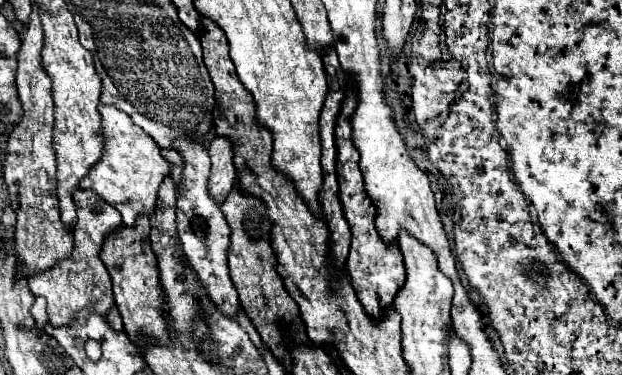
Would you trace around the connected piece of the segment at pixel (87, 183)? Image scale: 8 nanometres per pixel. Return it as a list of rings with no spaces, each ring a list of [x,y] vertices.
[[[98,106],[102,114],[102,132],[106,150],[100,162],[96,162],[82,178],[80,188],[82,190],[94,190],[104,202],[114,206],[122,214],[124,226],[134,226],[136,216],[146,214],[154,216],[156,212],[156,200],[158,200],[158,188],[164,182],[166,176],[172,172],[172,162],[168,162],[162,156],[162,150],[150,138],[146,132],[142,132],[134,122],[130,122],[130,116],[112,108],[112,106]]]

